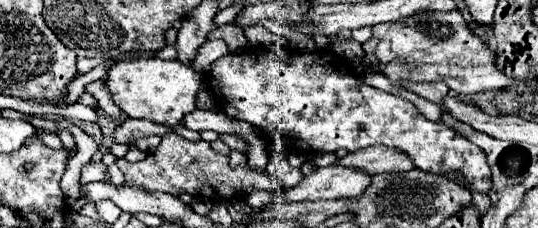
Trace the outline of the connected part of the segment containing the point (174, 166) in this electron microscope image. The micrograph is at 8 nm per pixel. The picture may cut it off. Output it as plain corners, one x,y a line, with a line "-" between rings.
176,132
164,134
156,154
148,154
142,162
130,164
124,158
120,158
116,164
124,172
126,184
130,184
134,188
168,192
172,196
180,196
180,194
188,192
188,194
204,196
204,198
212,198
212,200
218,200
218,198
228,200
234,196
244,198
246,194
254,192
254,190
278,190
280,188
278,180
274,180
268,172
260,174
260,172
250,170
248,166
230,168
228,158
214,152
208,142
204,142
204,140
190,142
190,140
184,140
182,136
178,136

